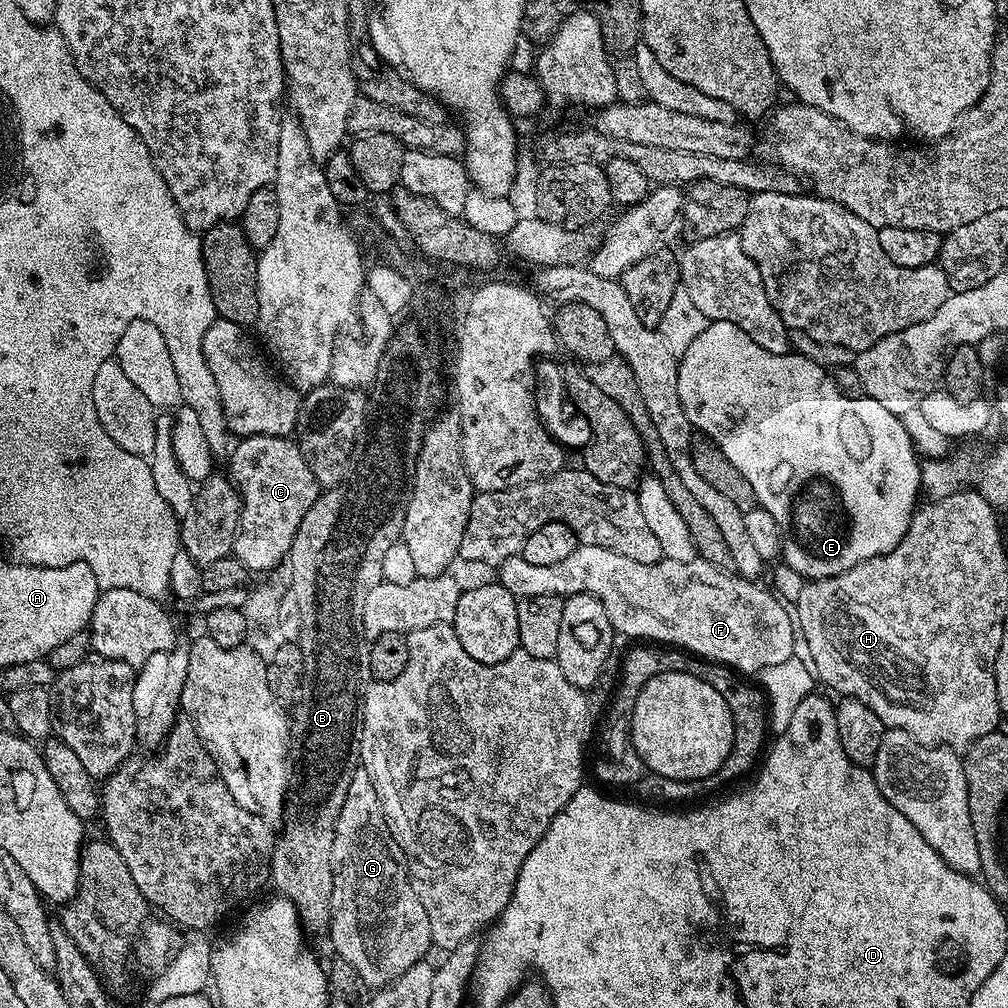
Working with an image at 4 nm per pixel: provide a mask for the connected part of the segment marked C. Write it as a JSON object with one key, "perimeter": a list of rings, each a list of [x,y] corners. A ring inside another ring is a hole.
{"perimeter":[[[246,436],[235,441],[236,449],[232,452],[232,461],[227,471],[240,494],[240,528],[236,540],[232,543],[232,555],[248,567],[249,573],[264,572],[287,557],[294,542],[294,534],[306,518],[306,510],[314,506],[320,497],[322,485],[314,478],[299,443],[287,436]]]}

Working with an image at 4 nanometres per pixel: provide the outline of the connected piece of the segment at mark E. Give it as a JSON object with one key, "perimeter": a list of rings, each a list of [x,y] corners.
{"perimeter":[[[725,320],[709,322],[706,330],[702,330],[702,334],[698,334],[694,342],[690,342],[690,350],[686,350],[686,354],[679,357],[678,398],[682,398],[682,410],[686,410],[686,418],[693,429],[699,435],[707,436],[709,440],[714,441],[718,450],[722,450],[722,454],[726,454],[726,458],[730,458],[730,463],[740,471],[742,478],[750,482],[757,505],[764,508],[780,527],[782,560],[788,563],[790,571],[804,576],[805,581],[821,580],[842,574],[858,566],[858,562],[866,562],[870,558],[878,558],[894,550],[894,546],[902,542],[922,496],[920,490],[922,460],[916,455],[916,448],[910,442],[910,434],[906,434],[900,417],[886,410],[882,402],[874,402],[874,398],[863,394],[859,396],[842,394],[838,390],[833,373],[827,368],[818,366],[818,362],[805,356],[797,356],[791,350],[786,354],[770,354],[770,350],[762,350],[762,346],[758,346],[758,342],[754,342],[754,338],[746,334],[746,330],[738,330],[734,322]]]}

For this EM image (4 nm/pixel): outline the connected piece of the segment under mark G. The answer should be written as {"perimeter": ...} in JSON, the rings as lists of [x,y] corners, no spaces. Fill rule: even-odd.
{"perimeter":[[[360,766],[357,767],[356,773],[352,775],[350,782],[350,790],[346,794],[346,802],[342,802],[342,814],[338,814],[338,822],[334,830],[334,846],[332,847],[332,893],[330,894],[330,926],[327,935],[332,936],[332,944],[336,947],[335,955],[339,959],[350,962],[350,966],[354,966],[356,971],[356,979],[361,985],[367,986],[369,989],[387,988],[389,984],[393,984],[402,974],[406,974],[406,970],[410,970],[410,966],[421,963],[425,959],[424,956],[428,951],[433,951],[432,935],[430,934],[430,918],[426,918],[426,909],[418,904],[418,894],[414,894],[414,886],[412,880],[408,876],[408,866],[404,863],[404,855],[400,847],[394,842],[394,838],[388,829],[388,823],[384,817],[382,806],[378,802],[378,790],[374,790],[374,782],[370,782],[370,774],[366,774],[366,770]]]}

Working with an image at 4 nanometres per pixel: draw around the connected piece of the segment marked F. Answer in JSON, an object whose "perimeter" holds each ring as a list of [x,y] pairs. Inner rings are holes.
{"perimeter":[[[580,544],[574,554],[569,554],[563,562],[551,566],[534,566],[531,562],[526,562],[522,555],[511,556],[506,558],[506,562],[499,564],[498,572],[498,582],[506,590],[510,590],[512,596],[519,598],[550,594],[567,598],[579,592],[596,596],[598,602],[604,604],[616,632],[644,642],[675,646],[688,654],[696,652],[692,654],[718,664],[727,664],[741,674],[758,674],[766,666],[778,666],[778,662],[793,659],[795,652],[792,651],[795,650],[796,644],[798,648],[798,632],[794,627],[793,613],[784,609],[784,604],[778,597],[771,596],[764,588],[759,588],[755,579],[733,574],[721,565],[711,564],[709,560],[697,558],[678,562],[663,559],[647,564],[634,562],[634,558],[626,558],[602,546]]]}

